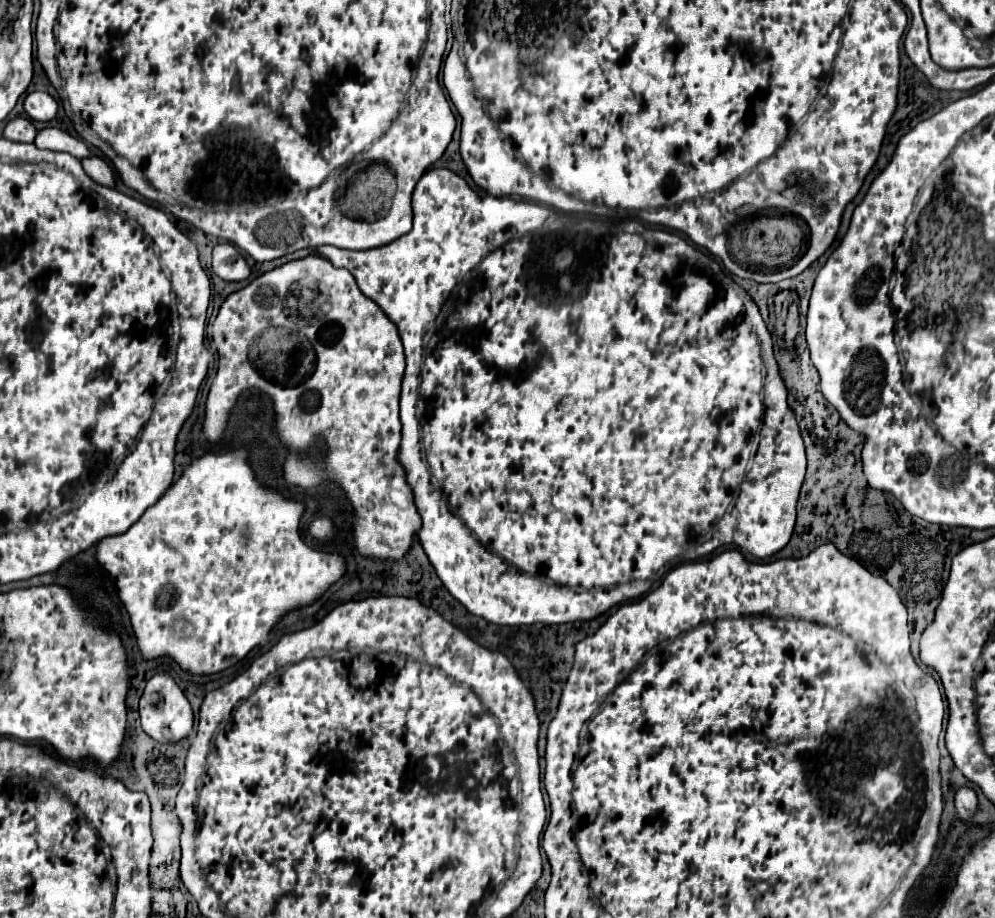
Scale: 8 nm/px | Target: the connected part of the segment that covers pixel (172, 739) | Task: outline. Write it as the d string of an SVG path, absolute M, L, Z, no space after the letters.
M156 674L148 680L146 690L140 698L140 726L158 744L176 744L192 734L194 714L184 692L168 674Z

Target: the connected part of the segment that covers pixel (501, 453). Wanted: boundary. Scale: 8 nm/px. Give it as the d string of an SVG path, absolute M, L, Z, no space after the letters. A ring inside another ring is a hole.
M434 168L420 178L412 194L414 222L408 234L386 246L360 252L334 246L318 248L318 254L328 258L334 266L350 270L362 294L372 298L398 328L406 354L400 396L400 466L404 466L408 486L412 486L414 502L422 518L418 542L448 592L462 602L470 614L492 624L566 624L594 620L612 606L638 598L636 592L628 594L626 588L636 586L636 582L646 582L666 564L670 568L682 560L696 560L712 554L720 546L736 546L758 560L780 552L792 536L796 500L806 472L806 454L798 422L786 402L786 386L778 372L772 336L752 298L732 280L732 276L720 270L722 266L716 260L708 258L676 234L664 230L636 234L640 232L640 224L634 220L612 222L572 218L542 204L522 200L509 200L509 204L510 209L503 212L482 212L480 194L474 192L464 178L448 168ZM572 228L596 228L592 234L578 238L578 258L574 258L574 262L570 240ZM446 298L454 298L456 306L452 306L446 322L438 324ZM434 320L436 330L430 336L436 338L434 342L430 340L426 350L424 334L434 326ZM756 440L758 452L748 470L750 452ZM728 506L732 506L730 526L724 526L722 520Z

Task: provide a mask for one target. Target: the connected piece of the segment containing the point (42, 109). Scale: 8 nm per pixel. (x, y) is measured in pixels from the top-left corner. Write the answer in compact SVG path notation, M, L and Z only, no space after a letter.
M32 92L26 96L24 100L24 110L26 114L32 118L32 120L38 120L38 122L50 122L54 116L56 116L56 110L58 110L58 104L56 100L46 94L46 92Z

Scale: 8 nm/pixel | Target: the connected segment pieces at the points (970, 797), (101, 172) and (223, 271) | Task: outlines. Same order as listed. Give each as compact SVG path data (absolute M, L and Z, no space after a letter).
M962 786L958 788L956 796L954 796L954 804L956 804L956 810L958 810L958 816L962 820L970 820L972 814L976 812L978 808L978 798L976 798L976 792L968 786Z
M92 156L92 158L82 160L82 166L92 180L96 180L98 184L104 184L108 188L114 188L114 170L106 164L106 160Z
M218 244L212 252L212 272L226 282L242 282L250 276L250 266L232 244Z

